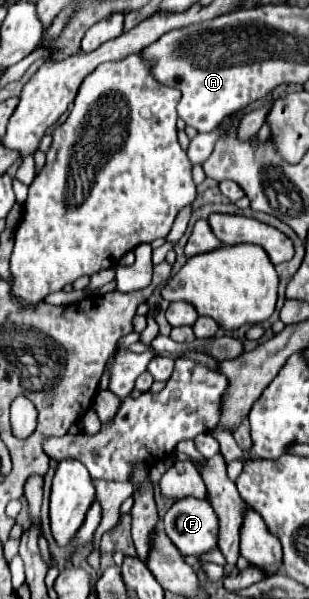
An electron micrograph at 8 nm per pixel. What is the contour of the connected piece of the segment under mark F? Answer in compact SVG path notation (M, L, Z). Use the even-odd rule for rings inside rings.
M177 499L163 517L163 531L181 555L201 555L217 547L217 517L205 499Z

